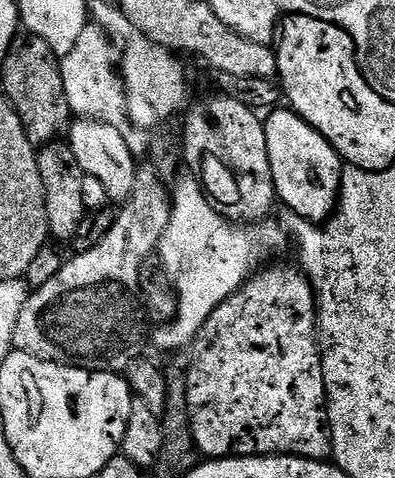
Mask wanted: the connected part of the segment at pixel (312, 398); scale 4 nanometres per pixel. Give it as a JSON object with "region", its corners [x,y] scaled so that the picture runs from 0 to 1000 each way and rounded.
{"region":[[[757,556],[699,559],[691,567],[661,565],[582,619],[506,684],[506,699],[481,728],[486,762],[473,762],[476,787],[476,883],[486,889],[486,912],[509,954],[539,960],[615,956],[623,952],[752,952],[767,960],[828,962],[841,948],[841,904],[830,900],[830,856],[820,824],[820,782],[810,762],[810,722],[800,688],[800,615]]]}

